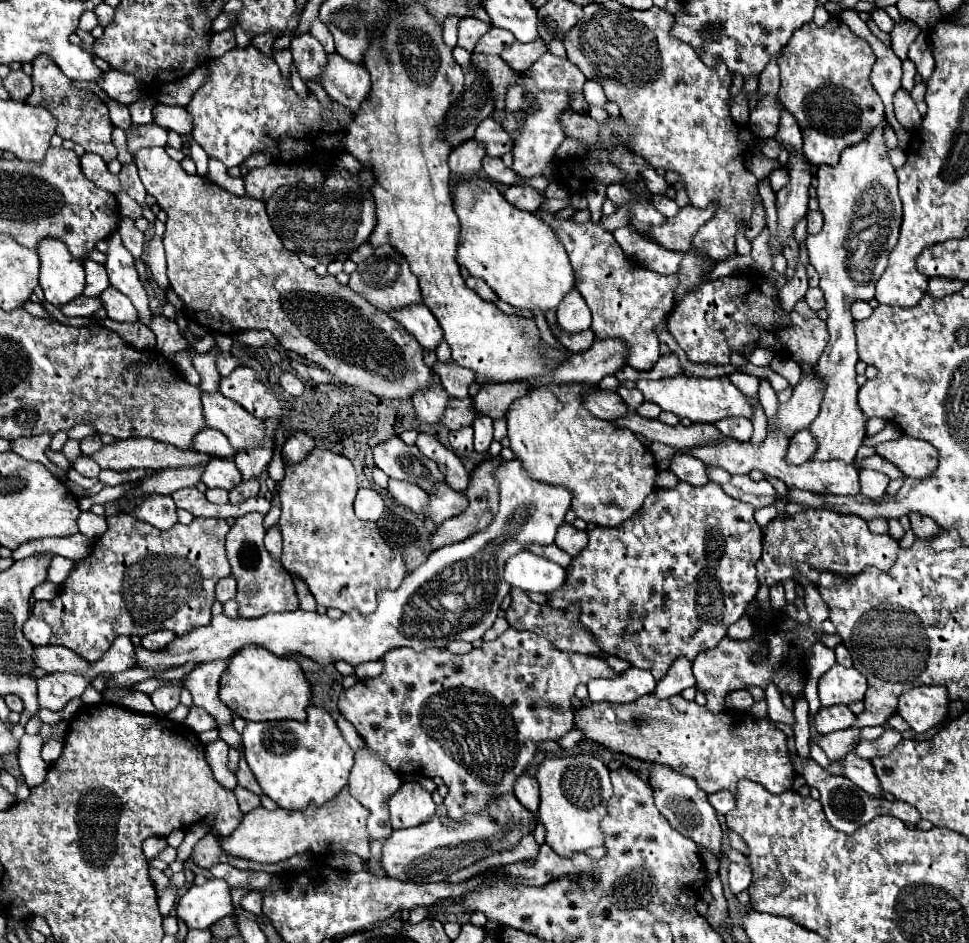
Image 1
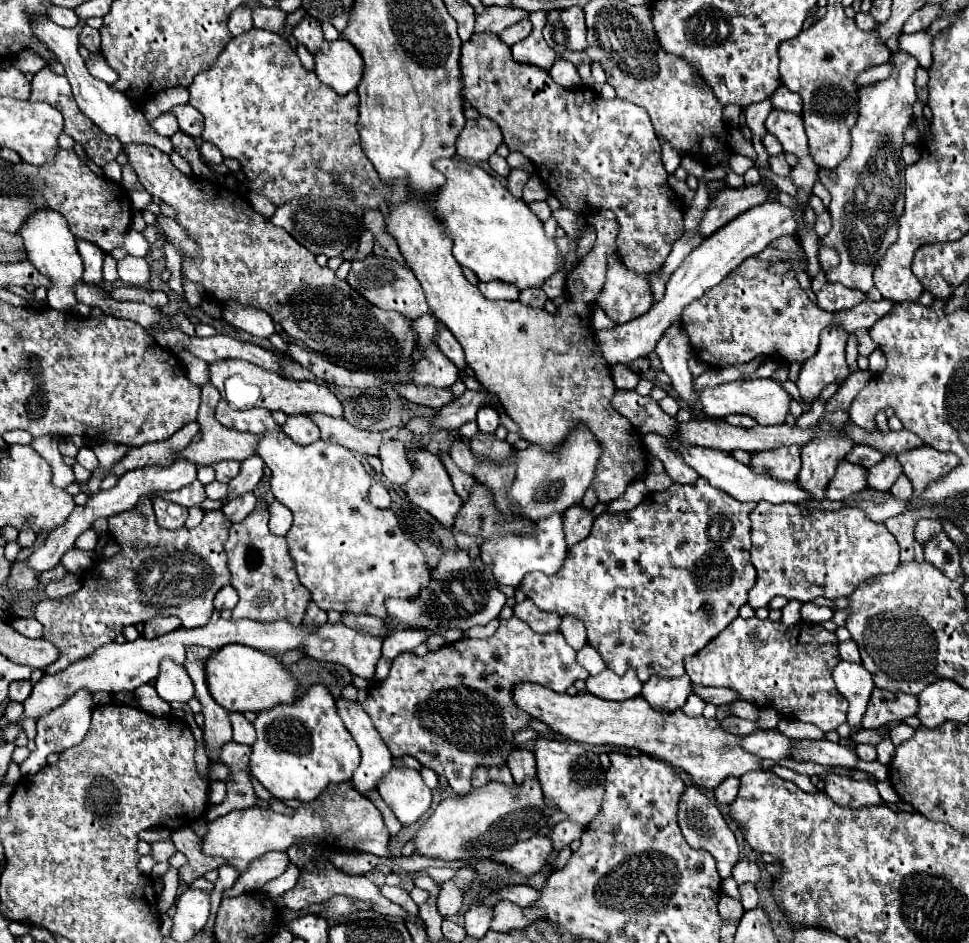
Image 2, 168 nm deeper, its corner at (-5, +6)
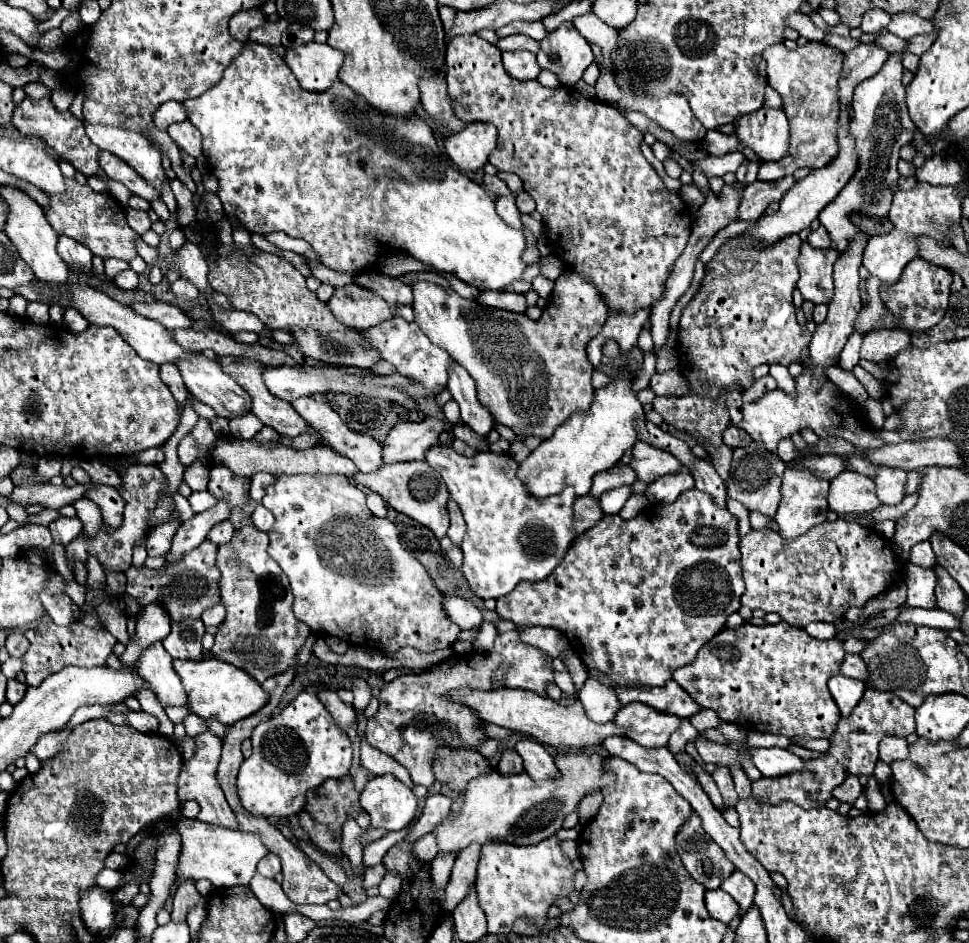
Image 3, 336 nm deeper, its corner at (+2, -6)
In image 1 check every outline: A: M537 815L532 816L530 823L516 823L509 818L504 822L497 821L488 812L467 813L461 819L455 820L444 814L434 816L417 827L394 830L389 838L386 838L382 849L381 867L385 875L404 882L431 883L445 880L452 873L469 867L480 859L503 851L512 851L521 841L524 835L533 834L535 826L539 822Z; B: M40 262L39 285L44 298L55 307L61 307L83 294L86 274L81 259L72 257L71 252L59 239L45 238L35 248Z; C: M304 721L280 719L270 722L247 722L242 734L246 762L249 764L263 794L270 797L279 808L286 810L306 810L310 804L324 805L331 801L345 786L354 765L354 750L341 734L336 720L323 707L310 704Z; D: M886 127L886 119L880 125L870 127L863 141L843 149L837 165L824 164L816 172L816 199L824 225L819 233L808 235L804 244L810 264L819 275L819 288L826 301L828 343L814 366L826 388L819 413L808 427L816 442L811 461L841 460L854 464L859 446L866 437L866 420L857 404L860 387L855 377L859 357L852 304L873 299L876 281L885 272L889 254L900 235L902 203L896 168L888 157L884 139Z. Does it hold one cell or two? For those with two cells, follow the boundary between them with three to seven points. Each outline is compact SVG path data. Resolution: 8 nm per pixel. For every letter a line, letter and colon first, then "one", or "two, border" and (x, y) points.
A: one
B: one
C: one
D: one

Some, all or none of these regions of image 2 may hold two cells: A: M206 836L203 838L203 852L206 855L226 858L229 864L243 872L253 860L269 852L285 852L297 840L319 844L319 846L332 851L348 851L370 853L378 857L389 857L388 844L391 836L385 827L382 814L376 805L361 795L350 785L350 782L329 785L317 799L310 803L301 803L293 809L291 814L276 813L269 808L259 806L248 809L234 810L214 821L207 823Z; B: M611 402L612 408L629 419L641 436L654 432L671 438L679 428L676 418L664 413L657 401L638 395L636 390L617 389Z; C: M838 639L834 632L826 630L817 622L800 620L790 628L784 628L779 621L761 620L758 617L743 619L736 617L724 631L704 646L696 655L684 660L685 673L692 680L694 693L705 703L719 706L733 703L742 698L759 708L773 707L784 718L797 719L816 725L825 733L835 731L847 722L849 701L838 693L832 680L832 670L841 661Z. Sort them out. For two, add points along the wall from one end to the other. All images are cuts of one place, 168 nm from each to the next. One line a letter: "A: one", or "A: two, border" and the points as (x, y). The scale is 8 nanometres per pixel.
A: one
B: one
C: two, border (693, 684), (717, 687), (726, 686), (733, 689), (740, 697)

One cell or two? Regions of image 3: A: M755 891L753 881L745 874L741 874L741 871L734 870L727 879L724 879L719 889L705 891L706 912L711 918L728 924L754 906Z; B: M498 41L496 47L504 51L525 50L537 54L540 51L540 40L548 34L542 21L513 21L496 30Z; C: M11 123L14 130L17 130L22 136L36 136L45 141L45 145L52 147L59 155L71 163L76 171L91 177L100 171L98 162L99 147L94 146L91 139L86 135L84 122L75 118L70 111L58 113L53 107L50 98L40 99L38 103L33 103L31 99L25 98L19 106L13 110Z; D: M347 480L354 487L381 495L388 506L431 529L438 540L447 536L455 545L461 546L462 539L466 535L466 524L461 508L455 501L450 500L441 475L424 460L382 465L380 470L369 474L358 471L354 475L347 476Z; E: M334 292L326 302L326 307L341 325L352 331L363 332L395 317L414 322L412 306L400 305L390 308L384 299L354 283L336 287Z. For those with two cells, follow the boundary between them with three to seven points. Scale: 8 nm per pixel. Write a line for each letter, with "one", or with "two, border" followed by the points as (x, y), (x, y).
A: two, border (719, 888), (722, 888), (737, 903), (741, 912)
B: two, border (500, 38), (508, 34), (521, 33), (539, 42)
C: one
D: two, border (449, 499), (446, 504), (449, 518), (446, 535)
E: one

